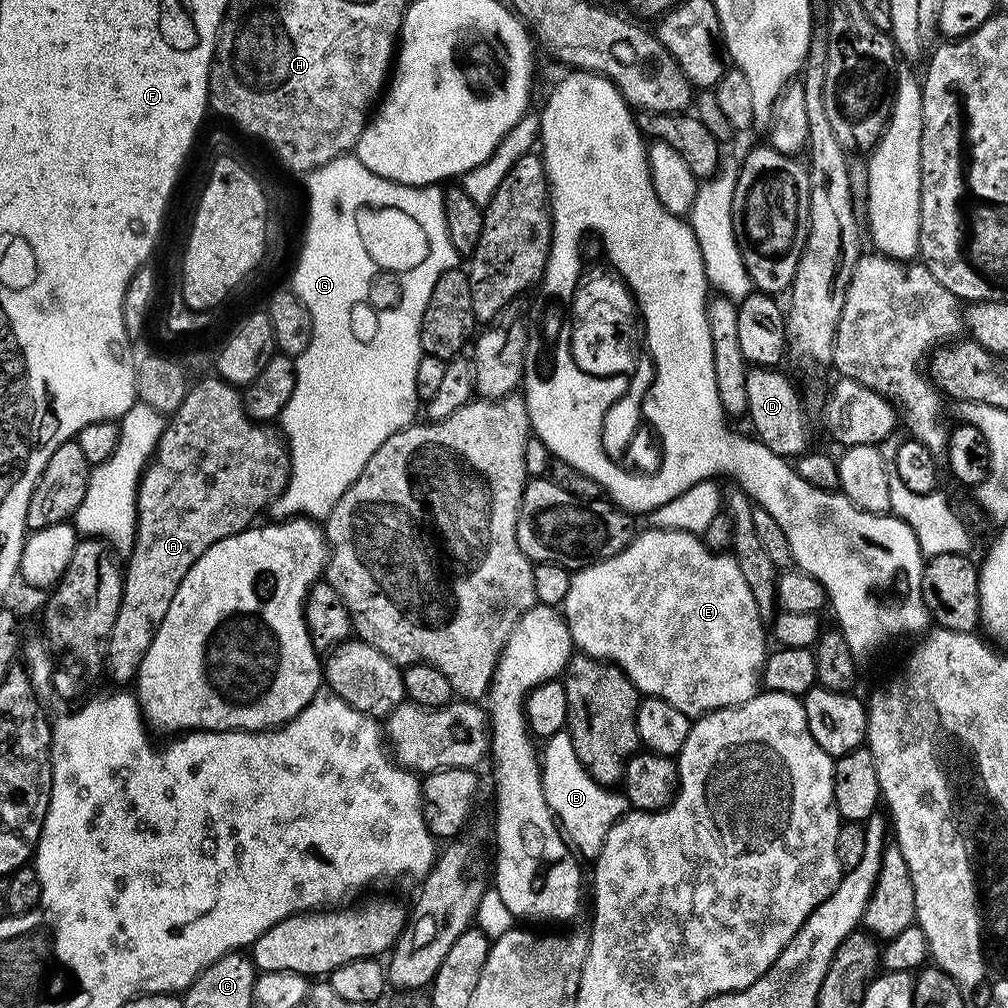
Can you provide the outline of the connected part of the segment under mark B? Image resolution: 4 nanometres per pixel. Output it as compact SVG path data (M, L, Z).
M567 730L547 737L545 744L548 745L542 748L540 777L548 808L556 817L557 825L569 845L581 857L584 855L588 862L595 861L606 842L606 834L610 834L616 821L626 811L625 797L619 791L590 778L582 762L578 762L578 754L574 754L574 742Z

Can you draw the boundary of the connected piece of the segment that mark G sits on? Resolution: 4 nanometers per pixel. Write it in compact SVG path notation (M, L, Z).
M355 156L352 160L340 160L331 164L312 176L312 224L308 236L307 252L304 252L304 261L300 266L299 275L293 279L299 285L296 297L310 310L312 319L312 337L310 346L302 350L300 356L295 357L296 381L294 394L290 394L290 402L282 410L278 418L278 428L282 433L287 446L288 455L292 458L292 476L288 480L284 493L275 497L270 504L270 512L276 518L295 518L306 516L317 522L323 521L334 510L338 498L346 494L346 490L362 474L366 462L394 433L409 427L417 419L416 407L418 401L414 390L414 373L418 371L418 362L422 355L420 351L420 327L422 314L426 310L426 302L430 302L430 294L434 294L434 282L448 269L457 267L458 257L454 246L450 242L450 234L446 230L446 210L444 209L444 192L436 186L417 186L414 184L399 184L393 180L382 178L366 166Z

